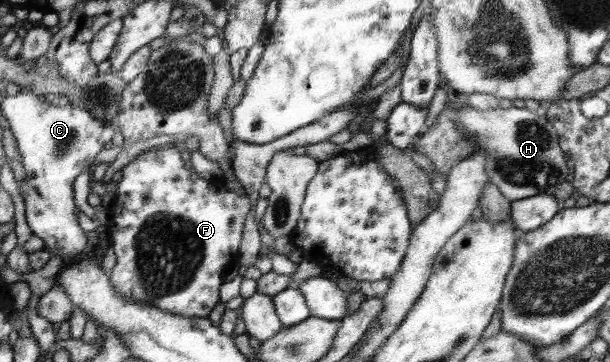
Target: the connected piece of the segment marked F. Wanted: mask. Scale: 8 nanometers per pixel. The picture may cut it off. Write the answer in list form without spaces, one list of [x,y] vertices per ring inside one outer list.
[[[173,144],[153,147],[122,168],[117,197],[103,216],[115,254],[110,278],[120,294],[137,302],[154,303],[171,314],[205,318],[219,302],[223,274],[236,266],[252,204],[247,196],[231,192],[223,176],[206,180],[194,170],[185,168],[185,161],[179,156],[180,149],[180,145]]]

